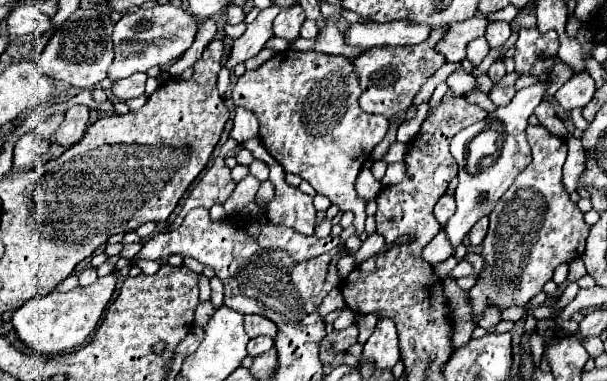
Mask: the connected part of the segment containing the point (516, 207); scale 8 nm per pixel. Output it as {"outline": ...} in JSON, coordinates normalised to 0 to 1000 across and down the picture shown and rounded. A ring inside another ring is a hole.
{"outline":[[[873,328],[867,360],[876,423],[807,559],[804,617],[794,638],[801,701],[787,722],[784,753],[771,769],[784,837],[794,832],[794,816],[804,801],[824,811],[867,806],[870,790],[893,764],[893,748],[909,732],[909,717],[923,690],[946,685],[962,664],[972,596],[962,585],[956,549],[939,528],[926,486],[926,433],[936,396],[932,370],[906,354],[893,328]]]}

